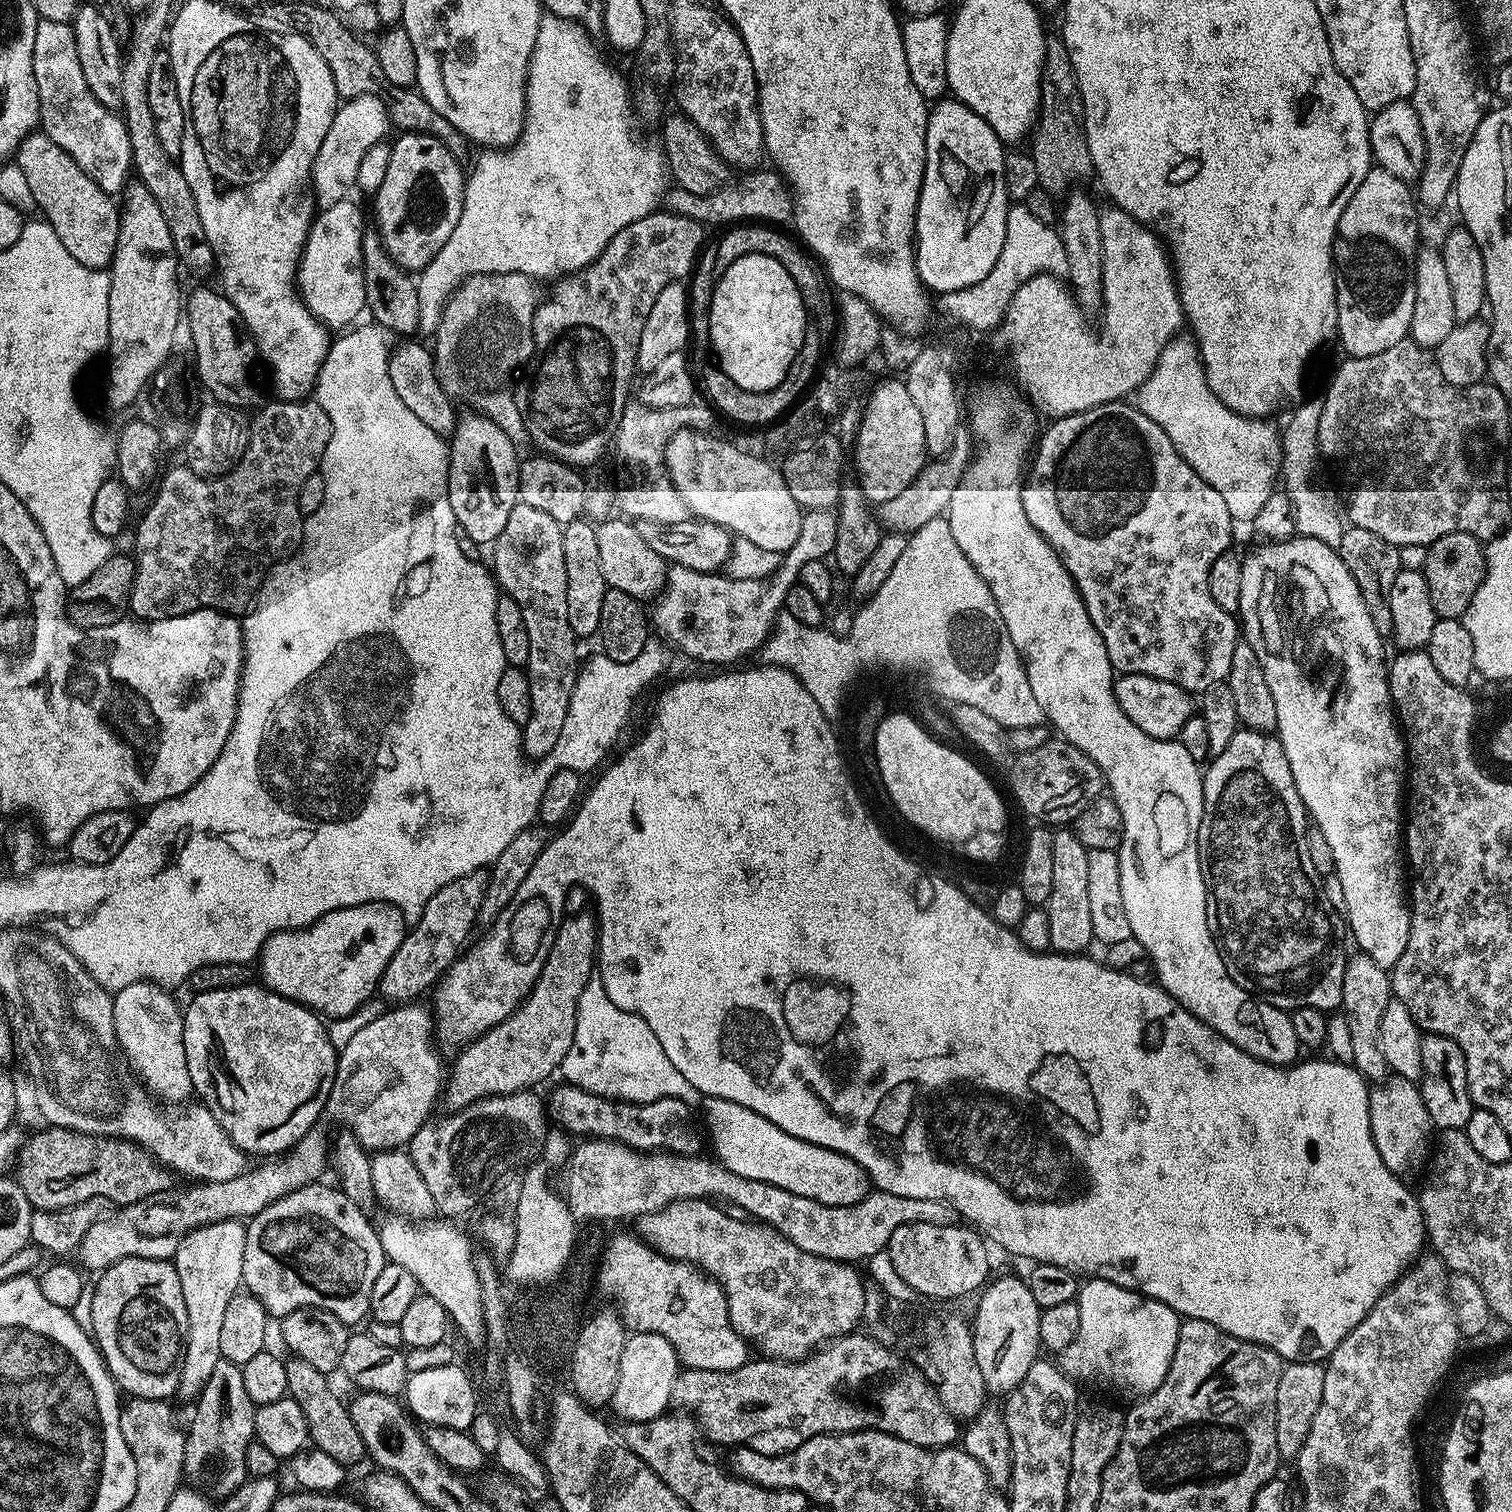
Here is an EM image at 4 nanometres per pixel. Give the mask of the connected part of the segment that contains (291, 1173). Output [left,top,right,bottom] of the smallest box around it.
[78,1130,326,1274]

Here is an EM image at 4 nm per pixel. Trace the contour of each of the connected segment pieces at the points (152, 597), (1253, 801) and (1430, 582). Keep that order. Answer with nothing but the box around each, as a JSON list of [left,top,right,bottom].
[[126,399,332,620],[1195,727,1346,1009],[1422,532,1488,620]]

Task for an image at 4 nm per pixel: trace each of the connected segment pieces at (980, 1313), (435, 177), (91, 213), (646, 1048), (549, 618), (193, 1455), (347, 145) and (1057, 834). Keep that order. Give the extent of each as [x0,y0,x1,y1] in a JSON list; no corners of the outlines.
[[971,1276,1041,1394],[374,131,466,270],[14,130,120,269],[558,978,702,1106],[491,502,578,758],[184,1358,257,1498],[310,96,390,209],[1046,830,1093,954]]

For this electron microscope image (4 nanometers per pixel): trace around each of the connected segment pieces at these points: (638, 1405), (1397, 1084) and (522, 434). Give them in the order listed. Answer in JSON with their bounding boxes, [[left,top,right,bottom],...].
[[611,1332,682,1425],[1369,1077,1434,1176],[434,272,537,446]]

